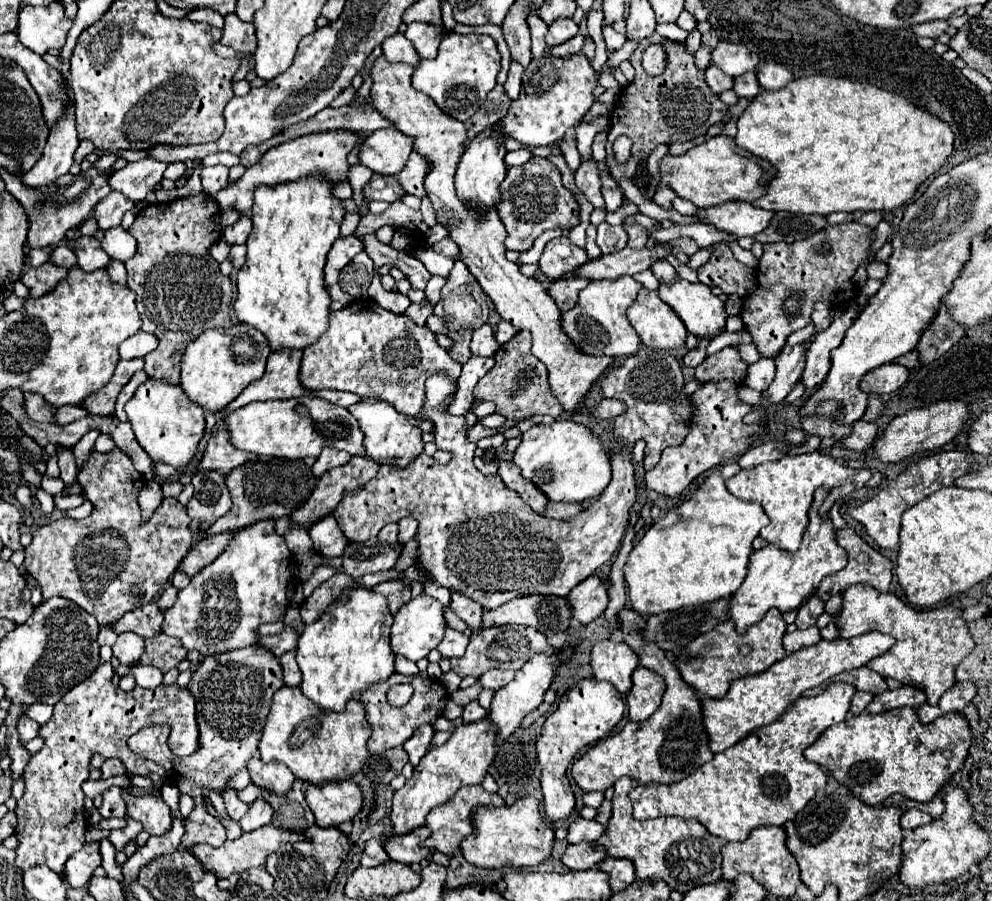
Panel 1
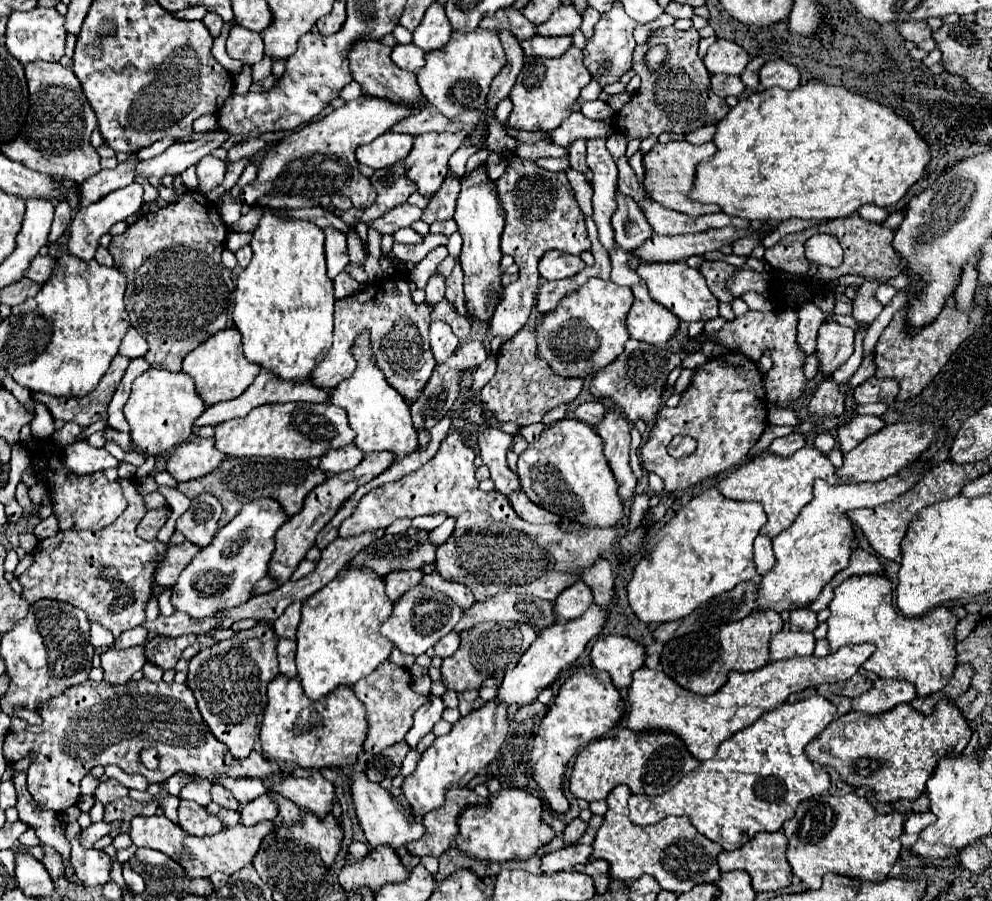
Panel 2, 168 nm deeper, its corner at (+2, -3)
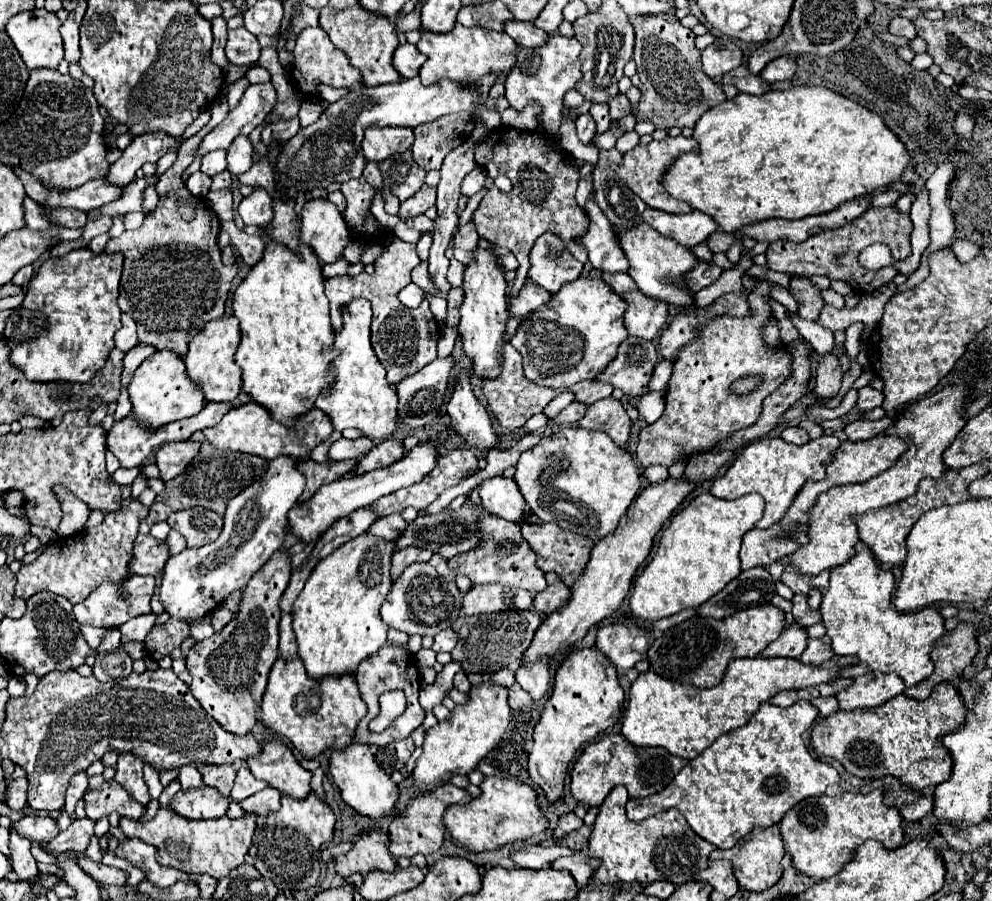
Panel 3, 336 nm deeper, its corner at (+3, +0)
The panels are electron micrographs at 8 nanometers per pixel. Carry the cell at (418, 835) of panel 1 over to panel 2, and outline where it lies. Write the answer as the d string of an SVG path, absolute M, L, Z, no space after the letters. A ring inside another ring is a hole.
M355 774L353 776L351 792L353 792L353 804L355 804L357 818L361 822L361 828L365 832L371 848L389 846L389 848L397 850L401 846L407 846L413 840L419 840L425 834L423 824L415 822L415 818L411 816L411 812L407 808L403 808L381 784L369 782L365 774Z

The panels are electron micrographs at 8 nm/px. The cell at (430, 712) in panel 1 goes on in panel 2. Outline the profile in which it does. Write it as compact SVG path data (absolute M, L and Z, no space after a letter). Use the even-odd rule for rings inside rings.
M387 660L377 672L371 672L369 676L365 676L365 680L361 680L353 686L355 696L367 708L369 732L367 732L367 740L363 742L365 752L377 754L377 752L385 750L387 746L401 742L413 724L413 714L417 712L417 708L423 706L425 702L429 702L429 696L415 694L409 688L409 682L411 682L411 674L405 668L399 668L397 664Z

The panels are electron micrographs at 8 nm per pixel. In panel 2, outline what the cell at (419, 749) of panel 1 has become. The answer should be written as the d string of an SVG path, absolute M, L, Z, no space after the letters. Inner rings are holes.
M431 696L431 702L429 702L429 704L423 704L423 706L415 712L415 722L413 722L411 730L409 730L407 736L405 736L405 742L407 742L413 750L417 748L417 742L419 742L425 734L429 734L429 732L433 730L435 722L441 720L443 708L445 708L445 706L443 706L441 698Z

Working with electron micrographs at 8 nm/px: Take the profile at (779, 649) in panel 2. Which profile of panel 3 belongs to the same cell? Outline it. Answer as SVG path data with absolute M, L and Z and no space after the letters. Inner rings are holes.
M786 625L786 629L780 633L776 641L772 641L764 651L762 657L788 657L788 659L798 659L802 651L806 649L808 635L800 627Z

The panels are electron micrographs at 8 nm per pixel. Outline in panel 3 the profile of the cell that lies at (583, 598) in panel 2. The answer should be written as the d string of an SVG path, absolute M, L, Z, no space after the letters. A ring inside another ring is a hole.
M546 573L544 577L548 585L544 591L534 595L532 609L544 615L550 615L554 609L558 609L570 599L570 589L560 581L560 577L556 577L556 573Z

